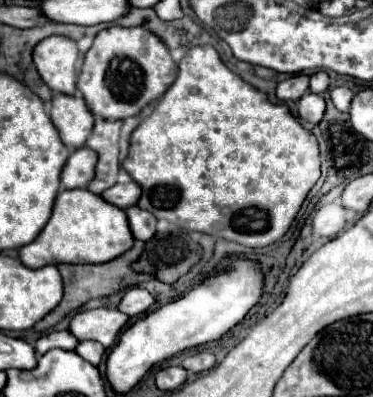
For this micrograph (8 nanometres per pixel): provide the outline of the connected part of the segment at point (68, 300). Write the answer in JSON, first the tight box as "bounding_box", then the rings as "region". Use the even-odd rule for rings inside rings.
{"bounding_box":[34,241,154,331],"region":[[[136,241],[130,251],[126,251],[124,255],[120,255],[120,257],[108,261],[108,263],[98,263],[98,265],[58,265],[58,271],[60,271],[62,281],[64,281],[64,297],[62,297],[62,301],[58,303],[58,307],[54,311],[50,311],[42,321],[38,321],[34,325],[34,329],[36,331],[46,331],[52,325],[56,325],[60,319],[64,319],[70,311],[76,311],[80,305],[84,305],[90,299],[108,297],[108,295],[114,295],[120,289],[128,289],[132,285],[138,285],[138,283],[144,283],[144,281],[154,279],[152,275],[134,273],[132,267],[130,267],[132,261],[136,261],[140,257],[142,249],[144,249],[144,243],[142,241]]]}

